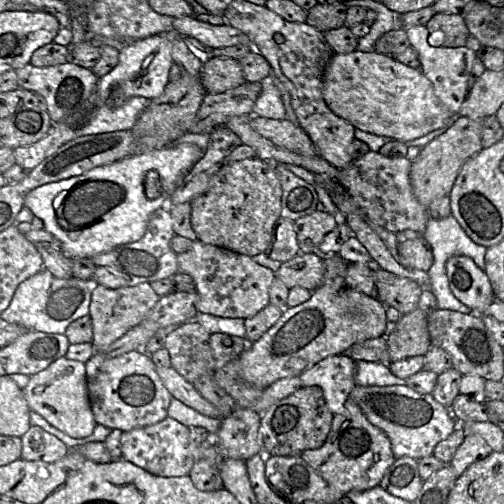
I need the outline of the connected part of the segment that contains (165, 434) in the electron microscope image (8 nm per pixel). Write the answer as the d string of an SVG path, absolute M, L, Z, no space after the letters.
M170 417L153 425L124 431L121 436L122 458L162 477L189 475L191 468L199 460L200 444L192 437L190 428Z

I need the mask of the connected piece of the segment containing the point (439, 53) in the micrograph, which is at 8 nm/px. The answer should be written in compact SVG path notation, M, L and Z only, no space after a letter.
M412 26L405 29L411 48L415 51L420 70L432 83L435 94L449 112L457 116L468 95L468 79L476 54L467 47L433 47L428 43L429 32L426 26Z

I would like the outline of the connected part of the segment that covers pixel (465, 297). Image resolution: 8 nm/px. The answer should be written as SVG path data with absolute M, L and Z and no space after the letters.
M452 256L446 262L446 274L453 295L465 304L472 313L483 315L495 297L485 270L480 269L468 256Z

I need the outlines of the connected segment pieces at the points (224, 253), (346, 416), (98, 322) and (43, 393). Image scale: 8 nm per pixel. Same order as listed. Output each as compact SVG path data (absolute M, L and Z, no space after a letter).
M195 240L189 250L177 254L177 265L178 272L190 275L196 283L198 312L246 319L269 304L269 289L275 273L250 256Z
M350 398L345 401L342 412L334 415L324 445L305 450L300 456L334 492L342 495L341 498L351 491L365 491L380 485L384 474L396 459L387 435L371 424Z
M149 283L117 289L107 288L98 284L92 292L89 308L93 326L91 343L95 352L105 350L131 328L142 323L159 299L160 297L154 292Z
M61 357L41 372L31 376L23 389L31 411L41 415L49 424L72 438L85 438L97 425L88 397L85 363Z

